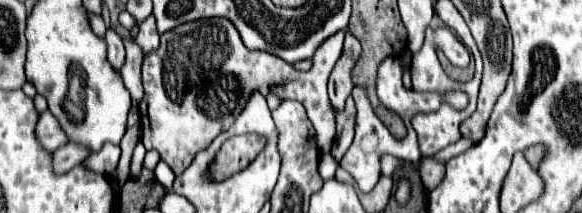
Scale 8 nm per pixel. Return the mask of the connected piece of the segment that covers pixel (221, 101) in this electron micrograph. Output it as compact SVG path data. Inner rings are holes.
M225 18L193 20L161 34L159 48L143 58L145 96L141 104L145 106L143 114L149 118L149 128L141 128L143 146L147 150L157 150L161 160L179 176L197 152L205 150L215 136L235 124L253 92L261 92L263 96L275 92L283 100L291 98L305 106L317 130L319 150L323 154L331 152L337 130L335 110L327 96L327 80L341 56L343 36L345 32L337 32L325 40L313 56L313 68L301 72L279 56L245 48L233 22Z

